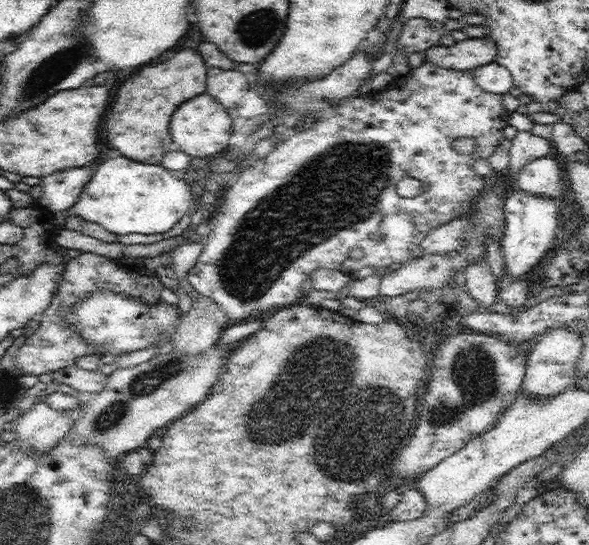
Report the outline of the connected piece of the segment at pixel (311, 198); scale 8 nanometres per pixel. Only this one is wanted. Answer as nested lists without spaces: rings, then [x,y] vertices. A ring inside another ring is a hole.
[[[424,61],[418,68],[411,68],[403,77],[395,78],[386,89],[373,90],[371,93],[365,93],[364,95],[337,100],[337,104],[333,104],[323,115],[318,116],[306,126],[289,132],[287,138],[282,143],[277,144],[265,159],[250,160],[242,165],[239,168],[239,177],[233,180],[226,192],[222,193],[221,201],[214,212],[215,218],[212,225],[213,230],[209,235],[209,242],[204,244],[197,264],[187,272],[187,279],[191,286],[197,290],[199,295],[215,301],[215,304],[218,308],[221,308],[221,312],[229,318],[232,324],[242,323],[254,318],[262,319],[274,310],[295,304],[298,298],[307,294],[309,291],[309,276],[319,268],[339,270],[349,275],[350,273],[356,273],[365,266],[383,268],[383,266],[387,267],[390,264],[399,263],[403,265],[407,261],[419,257],[421,255],[419,244],[423,242],[423,238],[432,229],[471,212],[476,198],[484,188],[484,178],[476,174],[472,168],[473,164],[478,158],[489,159],[491,157],[499,142],[504,138],[503,130],[509,126],[507,120],[509,120],[510,113],[503,107],[501,95],[483,91],[479,84],[473,81],[473,75],[471,74],[473,74],[473,71],[470,69],[464,71],[446,69],[429,61]],[[457,138],[475,138],[477,142],[475,150],[469,155],[459,155],[453,149],[453,142]],[[405,176],[411,176],[427,184],[428,192],[415,196],[415,198],[399,197],[397,183]],[[397,212],[411,214],[413,220],[415,220],[415,232],[413,232],[413,238],[409,242],[403,242],[403,238],[399,238],[399,232],[389,230],[389,218],[393,218]],[[353,248],[363,249],[361,259],[351,258],[349,252]]]

